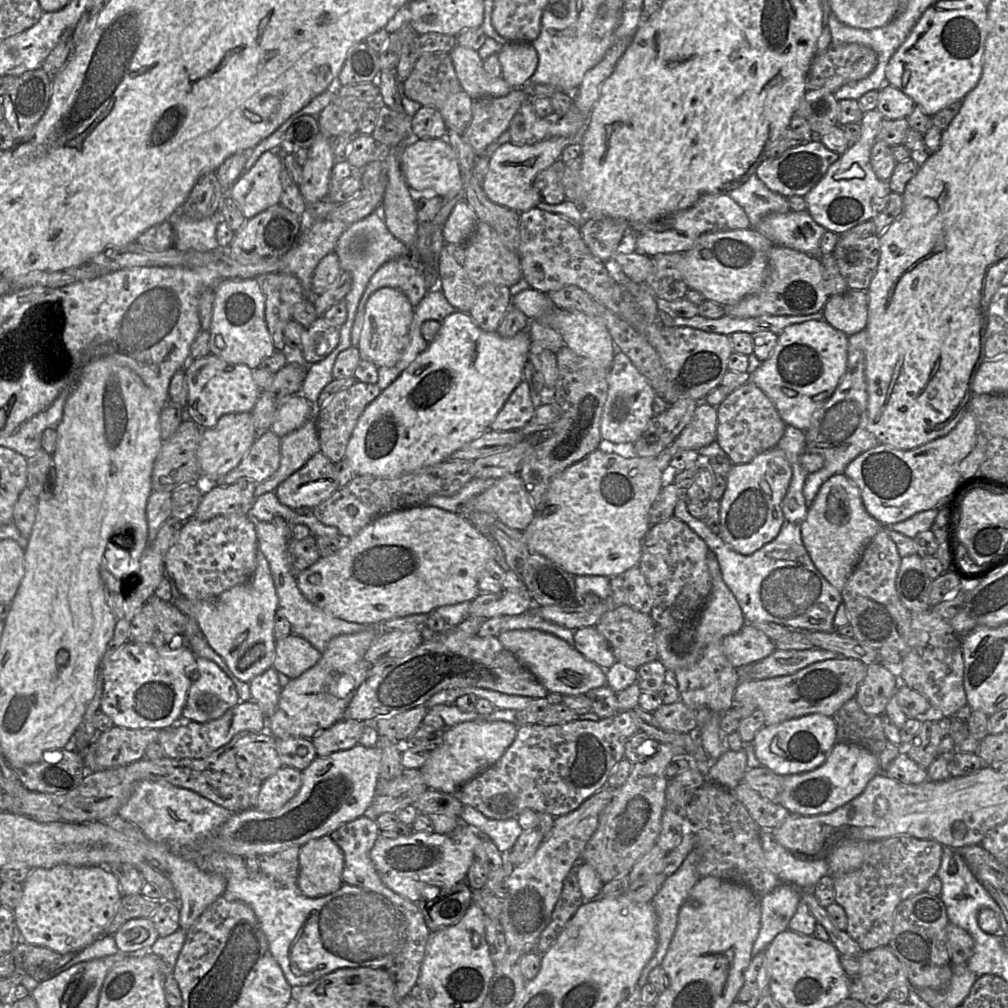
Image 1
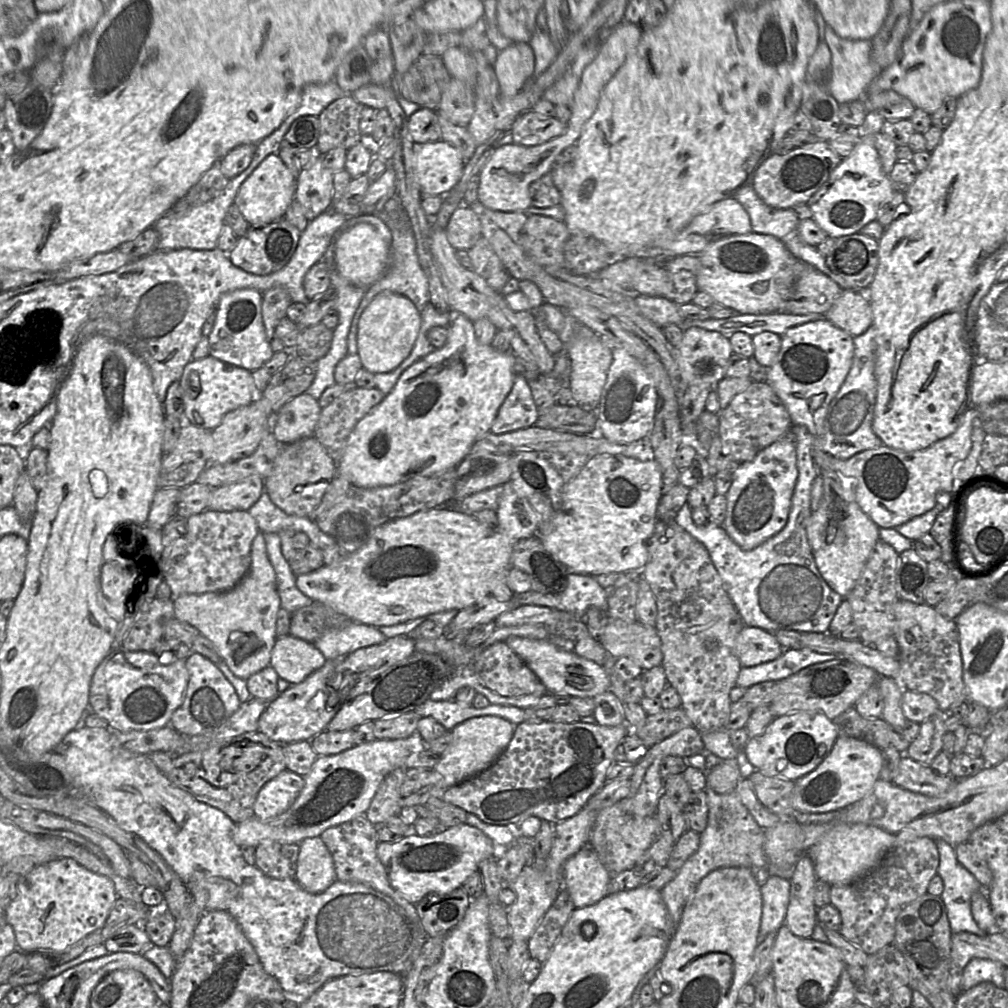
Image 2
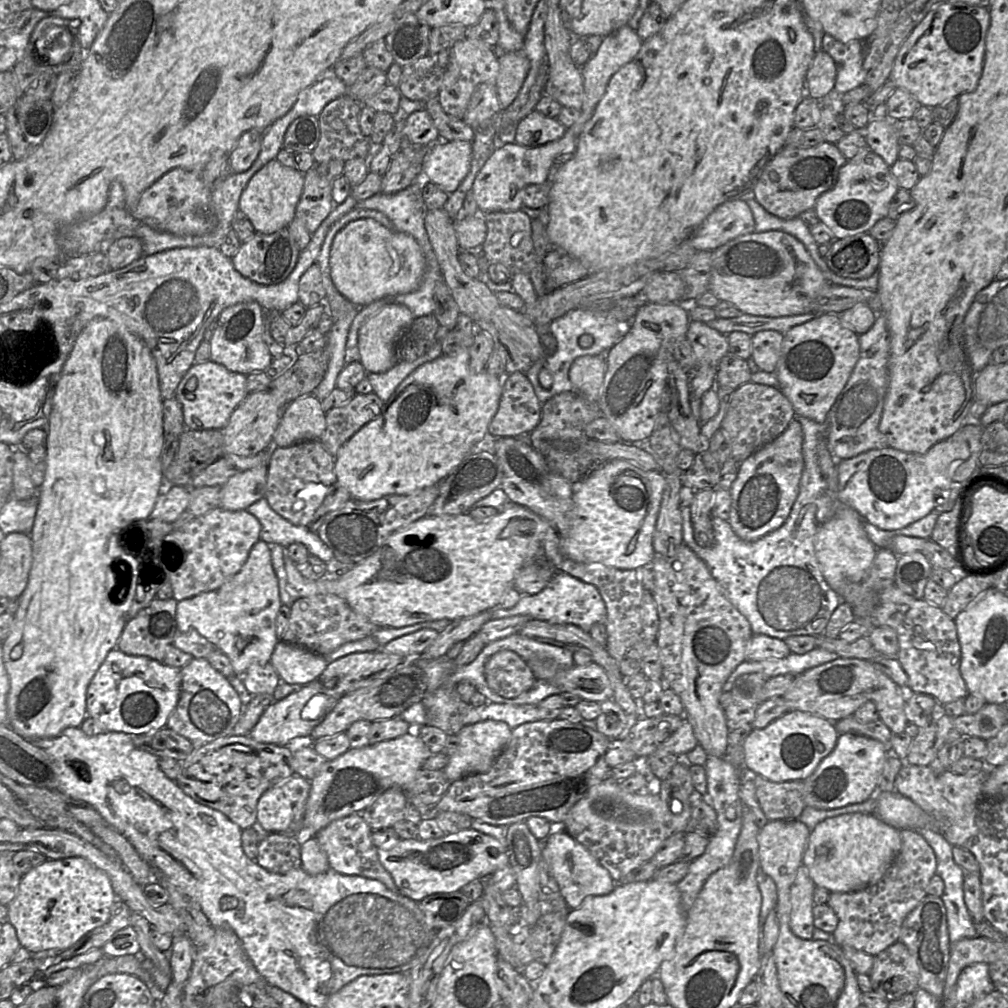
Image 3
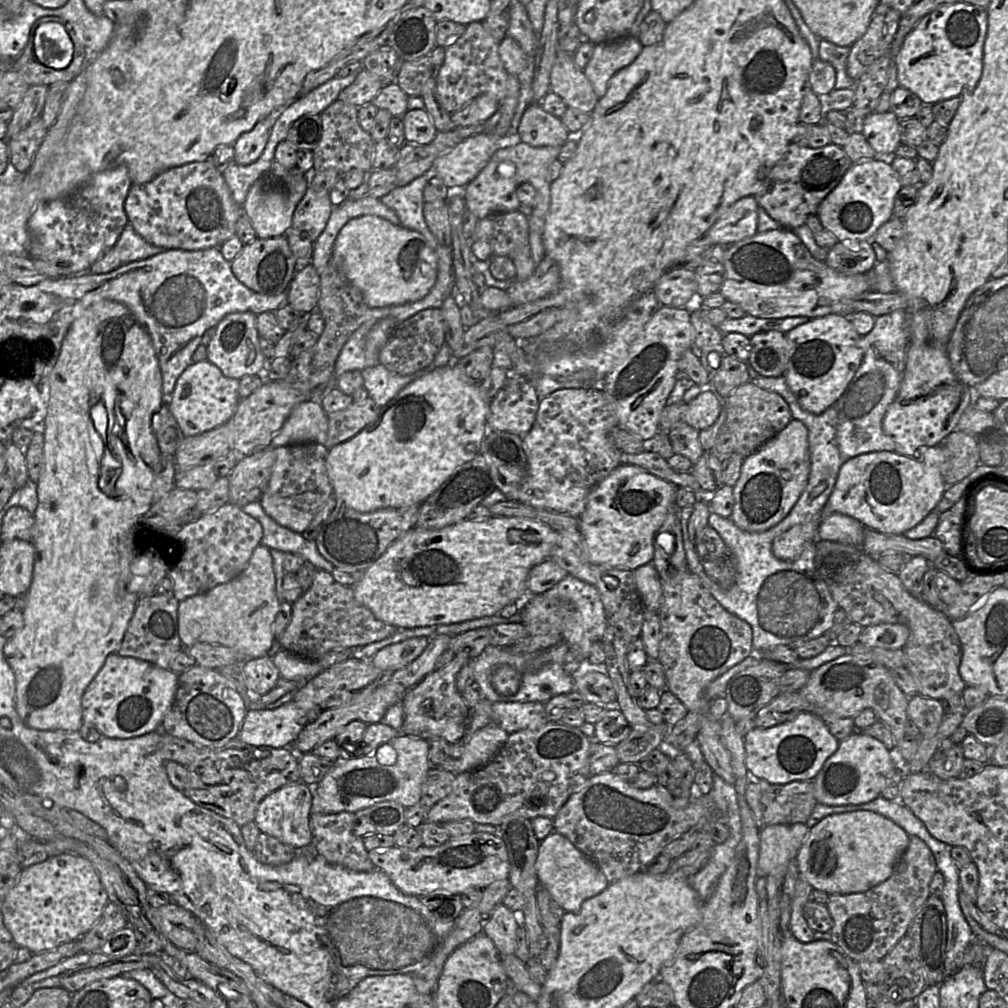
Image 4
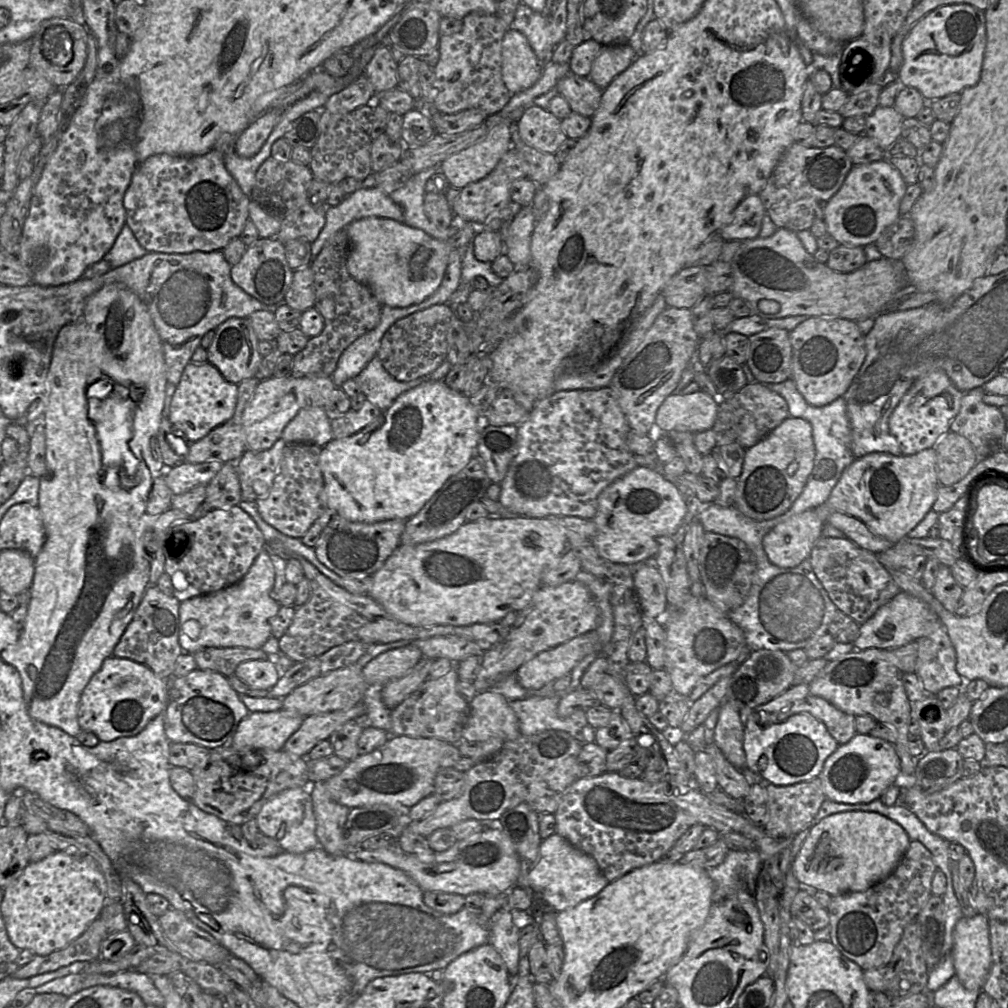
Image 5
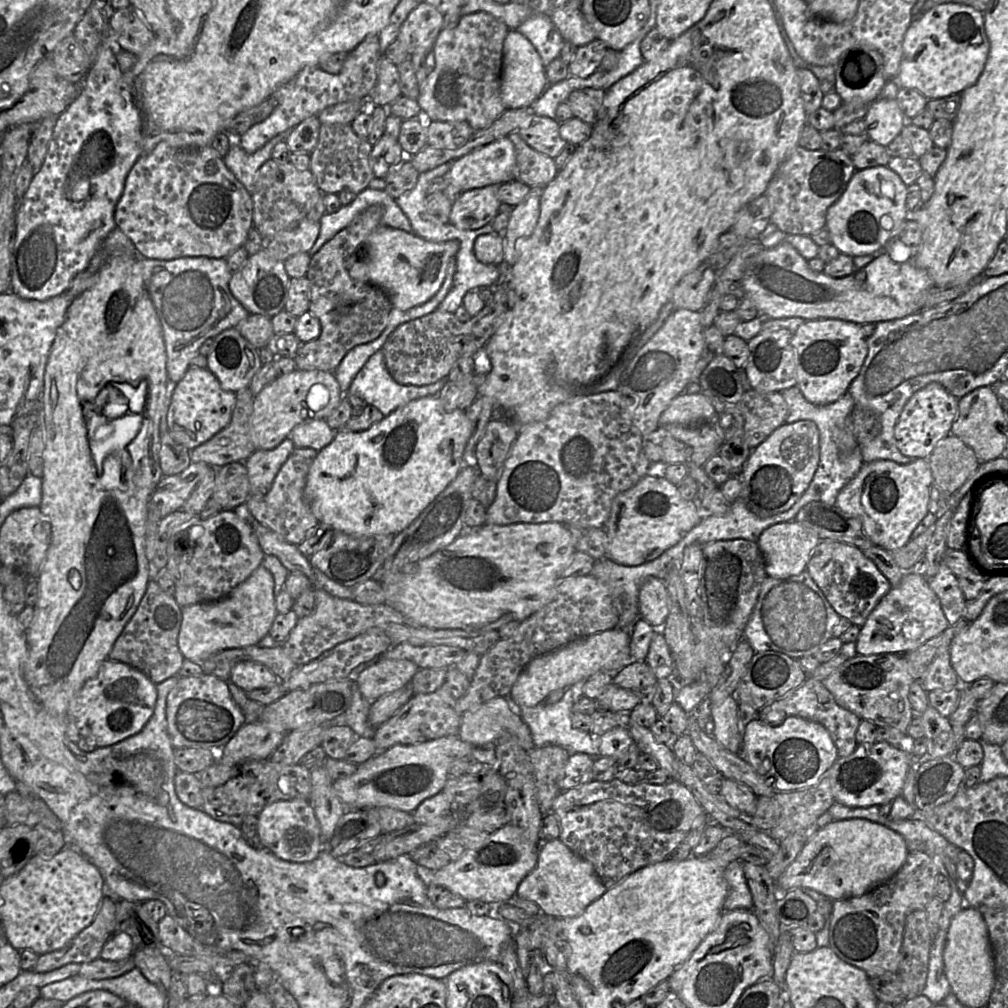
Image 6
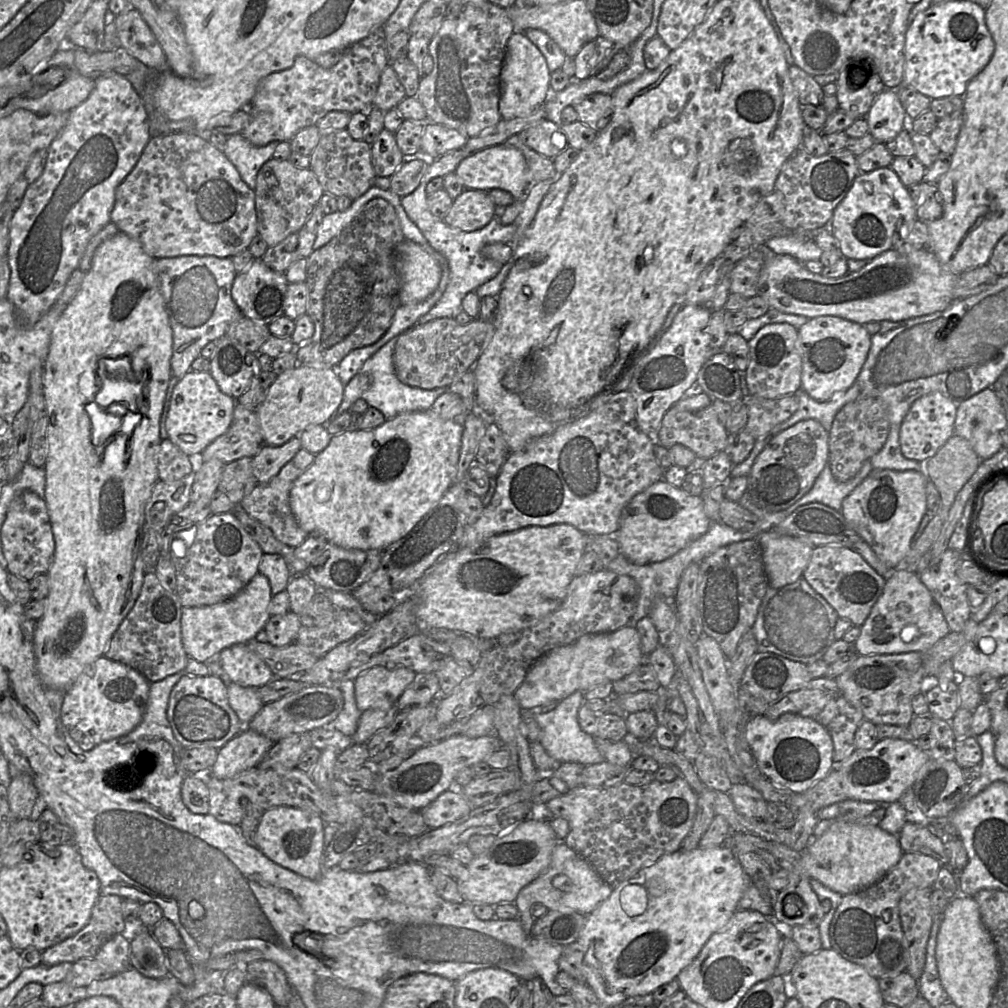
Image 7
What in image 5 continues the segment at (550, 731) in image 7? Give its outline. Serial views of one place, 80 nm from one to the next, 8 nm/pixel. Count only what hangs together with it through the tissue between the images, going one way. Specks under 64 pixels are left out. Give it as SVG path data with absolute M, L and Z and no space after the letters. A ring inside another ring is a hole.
M566 693L554 697L532 697L525 700L509 701L518 721L521 735L530 736L546 730L562 730L585 744L582 728L571 721L570 717L558 715L558 703Z

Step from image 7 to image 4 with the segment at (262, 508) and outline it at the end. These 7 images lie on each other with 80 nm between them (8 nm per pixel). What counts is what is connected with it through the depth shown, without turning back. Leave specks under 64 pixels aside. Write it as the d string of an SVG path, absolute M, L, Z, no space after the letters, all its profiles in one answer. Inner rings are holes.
M306 442L275 448L276 459L267 488L259 500L274 521L290 530L303 533L333 489L327 474L329 449L317 442Z

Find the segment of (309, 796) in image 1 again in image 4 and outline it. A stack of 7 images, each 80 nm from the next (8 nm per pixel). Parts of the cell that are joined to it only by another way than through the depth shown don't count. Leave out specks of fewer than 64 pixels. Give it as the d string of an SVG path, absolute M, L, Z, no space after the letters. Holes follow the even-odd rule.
M399 733L368 755L339 758L333 768L313 787L311 814L355 813L383 801L395 801L405 808L421 804L422 785L432 767L428 753L427 740Z

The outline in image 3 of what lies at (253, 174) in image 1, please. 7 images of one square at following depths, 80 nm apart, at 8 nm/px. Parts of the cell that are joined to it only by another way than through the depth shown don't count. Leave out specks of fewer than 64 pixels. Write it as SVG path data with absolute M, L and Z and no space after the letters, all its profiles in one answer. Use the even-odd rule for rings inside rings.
M276 158L266 163L249 180L239 199L239 210L246 215L255 232L271 234L286 228L295 217L302 194L304 175L297 169L282 165Z

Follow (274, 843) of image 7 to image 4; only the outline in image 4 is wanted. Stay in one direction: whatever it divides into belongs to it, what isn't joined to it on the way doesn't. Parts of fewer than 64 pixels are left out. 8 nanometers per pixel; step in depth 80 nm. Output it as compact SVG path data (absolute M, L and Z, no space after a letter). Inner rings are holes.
M297 781L283 786L267 795L259 804L254 821L260 832L277 838L296 849L305 849L313 844L310 827L313 787Z

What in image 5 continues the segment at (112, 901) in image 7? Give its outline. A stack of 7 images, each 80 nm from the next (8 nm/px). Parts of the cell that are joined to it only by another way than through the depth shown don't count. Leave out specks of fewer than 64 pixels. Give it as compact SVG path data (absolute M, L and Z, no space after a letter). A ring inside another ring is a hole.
M98 917L87 930L66 947L48 955L36 955L28 964L17 968L13 978L26 979L68 966L74 962L90 963L100 957L100 946L104 940L104 923Z

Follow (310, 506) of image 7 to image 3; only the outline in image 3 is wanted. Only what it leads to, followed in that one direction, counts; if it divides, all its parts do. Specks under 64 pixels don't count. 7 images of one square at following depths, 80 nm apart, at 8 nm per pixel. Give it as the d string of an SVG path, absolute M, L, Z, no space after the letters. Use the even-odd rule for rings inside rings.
M470 347L453 355L442 355L424 363L406 377L387 402L381 413L361 427L338 450L335 460L337 482L344 486L351 498L372 501L388 495L409 495L420 489L439 484L474 449L488 439L489 424L497 412L503 378L486 370L473 373L469 366Z

